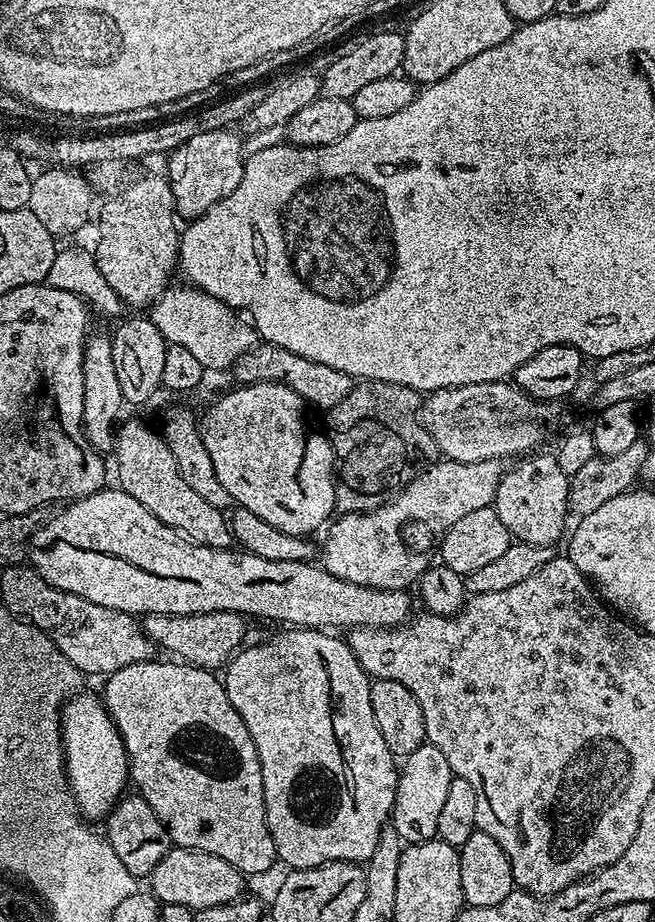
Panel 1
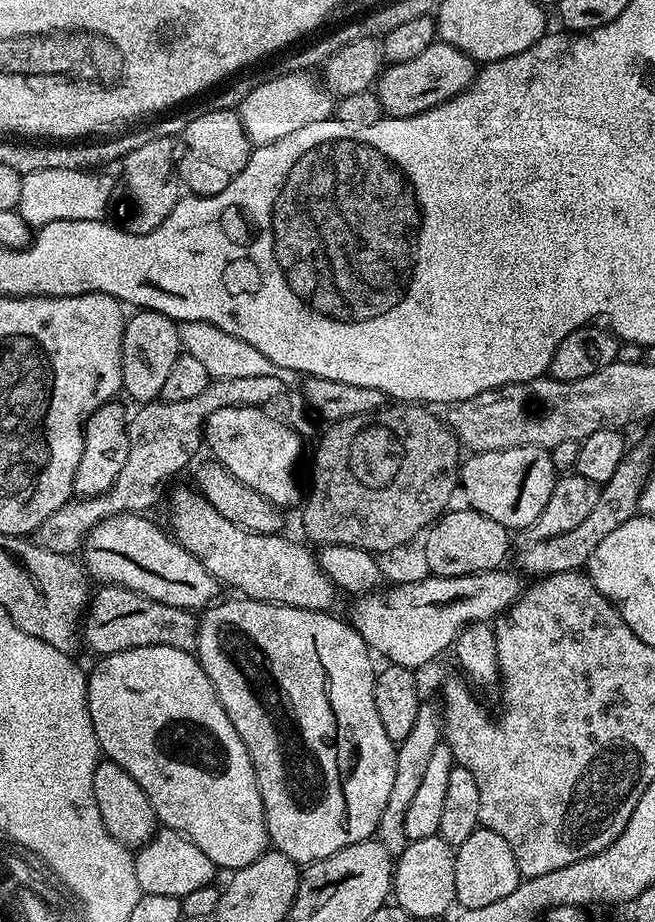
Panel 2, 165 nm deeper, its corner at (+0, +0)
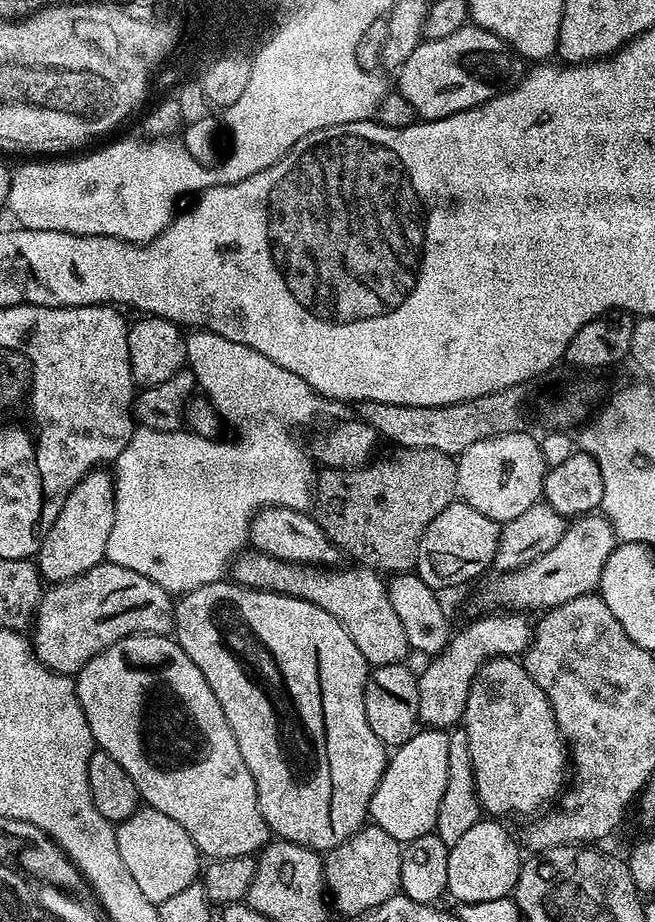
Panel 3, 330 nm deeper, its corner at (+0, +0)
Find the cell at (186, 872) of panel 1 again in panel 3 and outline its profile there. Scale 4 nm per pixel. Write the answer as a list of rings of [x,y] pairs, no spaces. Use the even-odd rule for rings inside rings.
[[[141,806],[130,818],[119,821],[115,825],[118,854],[122,854],[122,862],[126,862],[126,870],[130,870],[130,878],[146,894],[149,904],[159,906],[174,894],[186,890],[186,886],[197,883],[202,872],[202,853],[198,846],[174,822],[174,818],[166,818],[158,810]]]

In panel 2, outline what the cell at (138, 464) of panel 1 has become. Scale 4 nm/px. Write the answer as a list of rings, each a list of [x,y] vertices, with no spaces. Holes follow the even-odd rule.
[[[178,488],[168,502],[168,520],[172,523],[170,527],[171,535],[184,547],[217,582],[224,584],[228,588],[237,588],[241,597],[250,600],[266,600],[270,604],[289,604],[291,608],[305,608],[315,612],[326,612],[335,609],[336,595],[338,589],[330,577],[320,568],[319,559],[314,555],[311,547],[303,548],[300,544],[295,544],[292,540],[287,540],[284,534],[275,536],[263,536],[250,530],[242,530],[242,526],[234,526],[234,522],[229,522],[206,502],[206,498],[197,491],[192,492]]]

